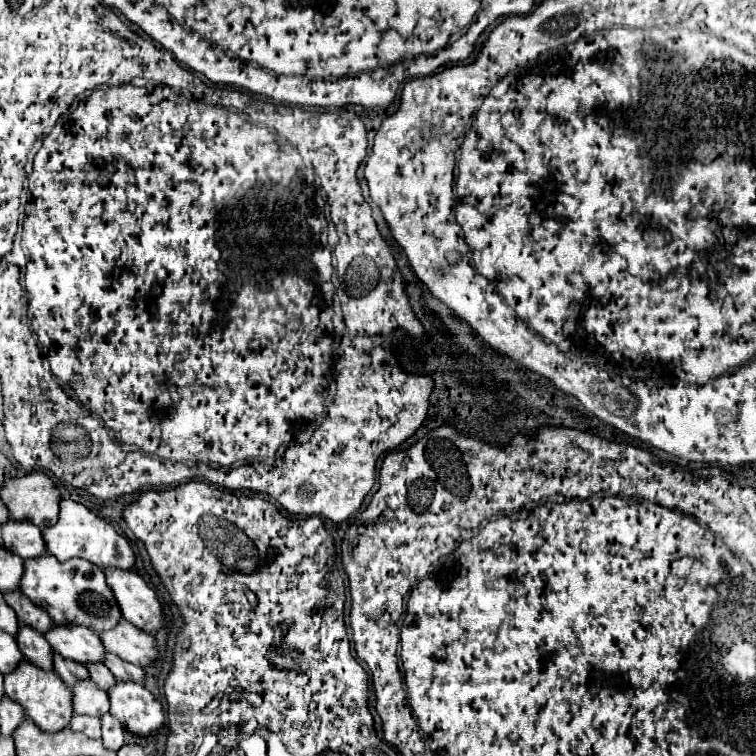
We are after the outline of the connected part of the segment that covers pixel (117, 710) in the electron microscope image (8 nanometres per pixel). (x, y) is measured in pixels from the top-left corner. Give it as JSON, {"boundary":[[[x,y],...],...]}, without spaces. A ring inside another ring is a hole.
{"boundary":[[[116,681],[116,685],[110,687],[108,697],[110,697],[110,713],[116,715],[122,721],[124,729],[128,729],[132,735],[146,737],[146,735],[156,735],[162,729],[164,723],[162,705],[158,699],[154,699],[154,695],[144,685],[130,683],[130,681]]]}

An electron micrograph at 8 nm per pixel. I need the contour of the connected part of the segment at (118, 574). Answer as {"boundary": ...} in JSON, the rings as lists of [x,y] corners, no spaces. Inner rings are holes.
{"boundary":[[[104,569],[104,575],[126,621],[148,633],[166,625],[156,593],[134,569]]]}

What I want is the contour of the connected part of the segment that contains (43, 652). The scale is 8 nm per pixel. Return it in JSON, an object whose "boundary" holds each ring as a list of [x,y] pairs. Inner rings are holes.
{"boundary":[[[20,625],[16,643],[30,663],[38,665],[40,669],[52,669],[52,649],[48,641],[44,641],[42,633],[34,633],[34,629],[30,629],[28,625]]]}

